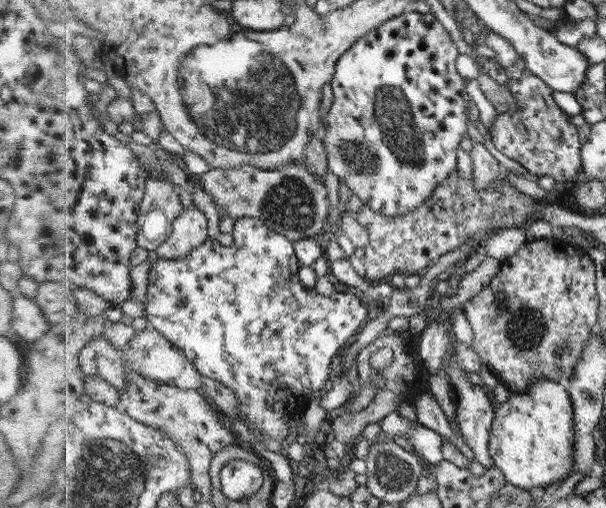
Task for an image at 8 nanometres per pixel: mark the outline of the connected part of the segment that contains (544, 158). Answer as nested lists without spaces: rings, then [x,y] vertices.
[[[523,58],[508,70],[508,89],[520,104],[518,110],[498,113],[489,128],[495,148],[507,158],[517,161],[536,178],[549,176],[555,181],[571,180],[584,168],[581,160],[581,144],[577,138],[577,127],[567,121],[566,114],[552,97],[552,87],[528,69]]]

